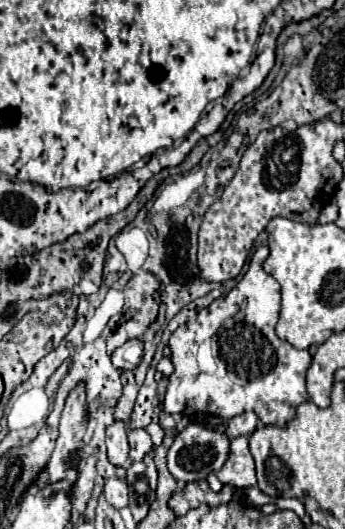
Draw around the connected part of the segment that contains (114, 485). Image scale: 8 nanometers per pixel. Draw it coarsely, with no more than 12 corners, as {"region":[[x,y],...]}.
{"region":[[108,479],[104,497],[116,509],[128,505],[124,479]]}

